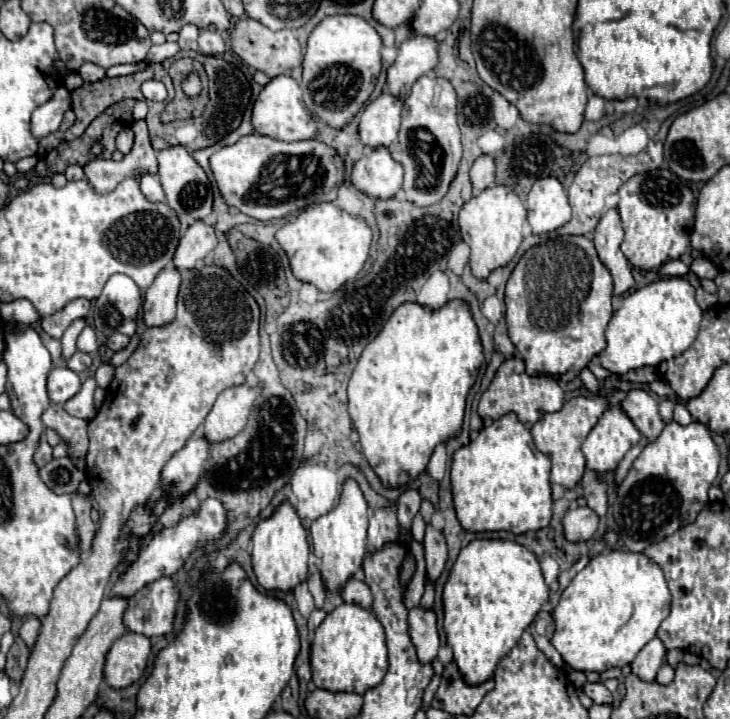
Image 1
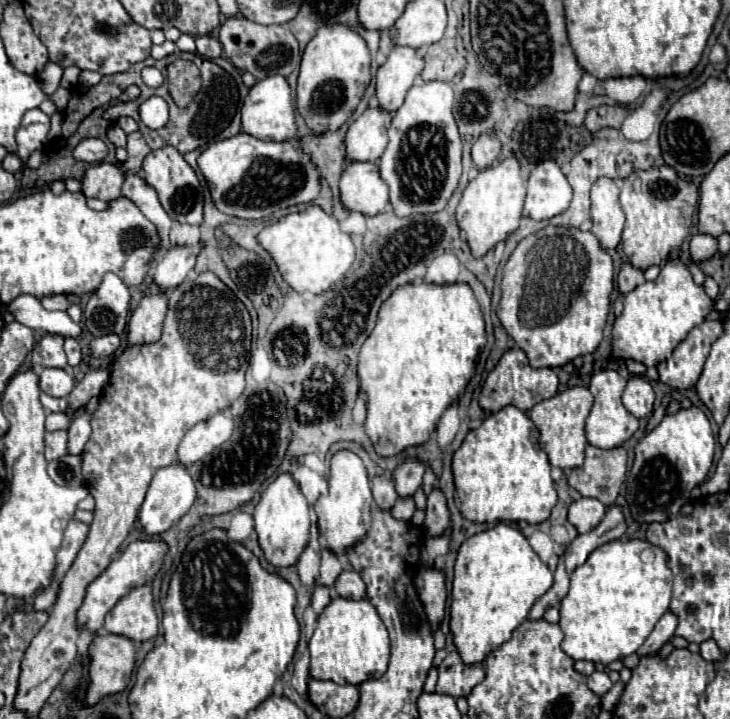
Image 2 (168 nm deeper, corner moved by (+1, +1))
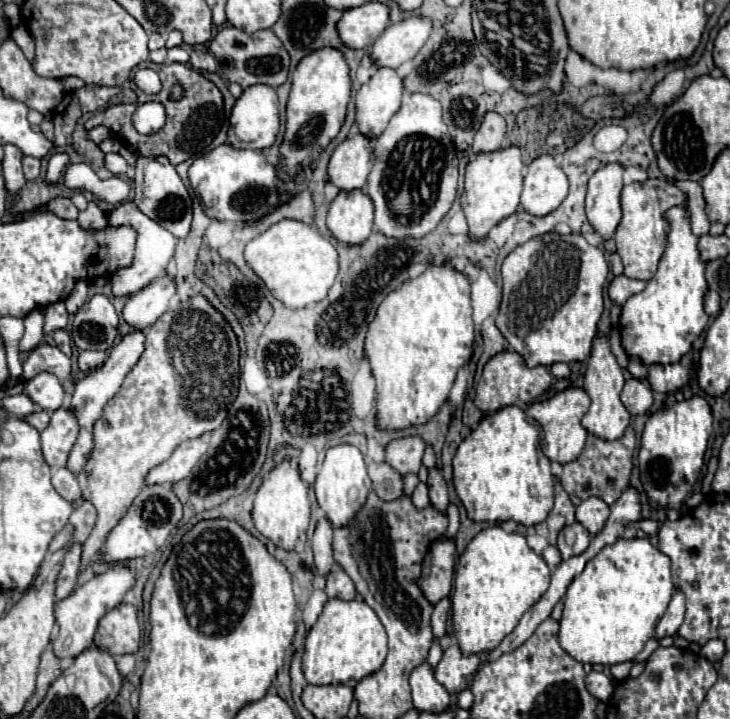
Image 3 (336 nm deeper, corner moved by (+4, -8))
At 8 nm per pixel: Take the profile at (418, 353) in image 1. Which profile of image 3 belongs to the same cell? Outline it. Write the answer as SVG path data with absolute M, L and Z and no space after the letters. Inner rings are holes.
M442 263L442 265L428 265L426 271L416 277L416 279L410 279L410 281L404 281L404 285L400 285L398 289L394 289L378 307L378 313L374 317L374 321L370 323L370 329L368 329L368 335L366 335L366 355L370 359L370 367L372 367L372 373L376 377L376 401L378 401L378 427L382 429L404 429L408 425L416 425L416 423L426 423L428 417L432 417L438 407L448 399L450 395L450 389L452 389L452 383L456 379L456 373L458 369L470 359L472 355L472 347L474 347L474 321L472 321L472 303L470 303L470 279L456 271L454 267L450 267L448 263Z

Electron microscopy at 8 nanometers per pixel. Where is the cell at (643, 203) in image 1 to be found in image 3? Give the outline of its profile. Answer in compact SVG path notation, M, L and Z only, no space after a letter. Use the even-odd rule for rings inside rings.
M646 179L644 183L630 183L622 189L622 221L614 233L618 255L624 263L624 275L630 279L650 281L656 273L658 261L666 249L668 239L668 223L662 213L674 205L682 205L686 201L684 193L670 185L666 179Z

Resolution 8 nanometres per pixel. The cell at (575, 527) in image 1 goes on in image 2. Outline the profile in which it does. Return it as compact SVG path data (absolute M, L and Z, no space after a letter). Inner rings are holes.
M581 498L569 506L569 522L577 528L579 534L593 530L605 516L605 506L595 498Z

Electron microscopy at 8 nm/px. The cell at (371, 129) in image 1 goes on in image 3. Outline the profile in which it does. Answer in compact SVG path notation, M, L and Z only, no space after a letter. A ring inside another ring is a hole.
M356 133L334 149L328 163L328 177L340 191L364 189L374 161L374 151L368 143L368 137Z

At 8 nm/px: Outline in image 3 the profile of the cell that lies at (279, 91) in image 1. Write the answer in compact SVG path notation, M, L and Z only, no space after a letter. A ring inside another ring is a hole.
M250 85L248 89L244 89L230 113L228 143L236 149L264 149L276 141L278 129L280 129L280 115L278 115L276 91L268 85Z

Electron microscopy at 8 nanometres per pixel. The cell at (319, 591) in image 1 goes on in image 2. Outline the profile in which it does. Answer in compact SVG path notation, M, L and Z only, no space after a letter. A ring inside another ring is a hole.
M323 548L323 562L321 562L321 574L319 574L317 584L321 584L321 586L333 586L335 580L337 580L337 576L341 572L343 572L341 560L333 552L329 552L329 550Z

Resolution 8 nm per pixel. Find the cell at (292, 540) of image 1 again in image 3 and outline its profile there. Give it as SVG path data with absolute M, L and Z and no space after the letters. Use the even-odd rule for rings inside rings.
M284 459L278 463L270 475L262 481L260 489L256 491L252 519L256 529L266 535L270 541L274 541L282 549L294 549L294 543L298 537L308 529L310 523L310 507L312 507L312 495L310 487L302 481L298 465L294 461Z

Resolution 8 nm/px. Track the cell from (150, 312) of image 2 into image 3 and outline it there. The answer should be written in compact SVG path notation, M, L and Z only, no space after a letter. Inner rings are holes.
M132 331L128 335L122 337L122 341L112 349L112 353L108 355L108 359L104 361L104 365L92 373L88 373L82 381L76 383L76 389L72 393L72 401L70 401L70 409L72 413L76 413L76 421L80 425L80 433L78 433L78 439L76 439L76 445L72 447L72 453L68 455L68 461L66 461L66 467L72 469L72 473L80 473L94 449L94 435L92 435L92 427L96 423L96 419L102 415L104 411L104 405L116 395L116 391L120 389L126 373L136 365L136 361L140 359L142 351L144 351L144 333L140 331Z

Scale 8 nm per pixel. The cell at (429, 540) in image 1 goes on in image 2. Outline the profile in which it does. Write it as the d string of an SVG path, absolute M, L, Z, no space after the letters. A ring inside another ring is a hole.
M433 490L427 496L427 510L425 510L423 528L425 528L427 536L435 538L435 536L443 536L445 530L449 528L449 524L451 524L451 520L449 520L445 496L439 490Z

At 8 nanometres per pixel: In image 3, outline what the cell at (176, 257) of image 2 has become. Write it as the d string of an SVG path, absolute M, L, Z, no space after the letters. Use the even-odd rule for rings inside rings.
M166 275L152 281L148 287L128 297L122 311L124 321L136 331L146 331L146 327L150 327L162 313L168 311L174 293L174 281L168 279Z

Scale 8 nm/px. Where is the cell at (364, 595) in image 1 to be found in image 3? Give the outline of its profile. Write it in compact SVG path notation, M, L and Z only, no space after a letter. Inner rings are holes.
M334 565L332 571L326 575L326 595L332 599L332 597L338 597L338 599L344 599L344 601L350 601L356 597L356 587L352 583L352 579L344 573L342 567Z

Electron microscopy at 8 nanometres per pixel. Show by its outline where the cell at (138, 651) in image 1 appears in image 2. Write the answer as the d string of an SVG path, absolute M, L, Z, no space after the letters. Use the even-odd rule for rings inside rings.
M97 634L89 646L89 692L87 700L123 692L135 668L135 646L117 634Z

